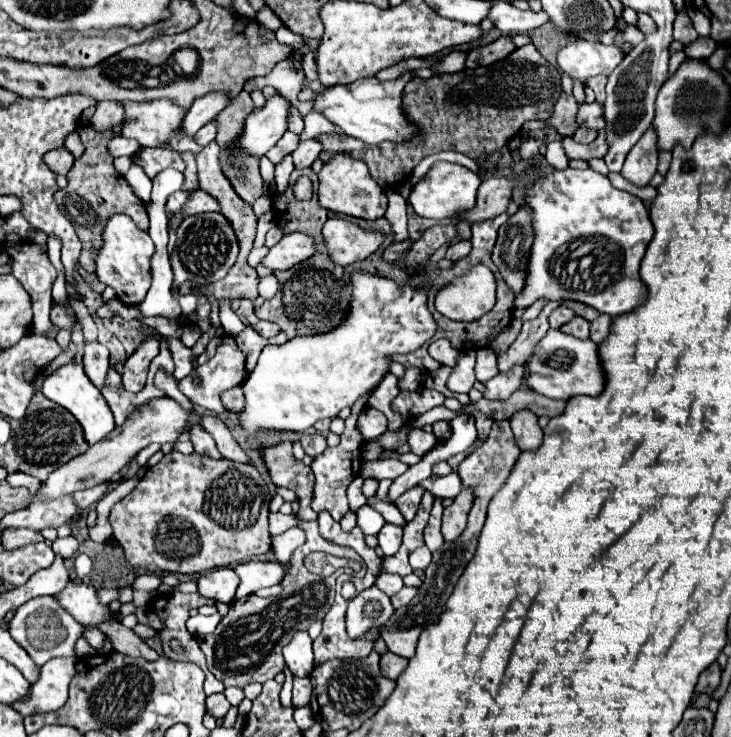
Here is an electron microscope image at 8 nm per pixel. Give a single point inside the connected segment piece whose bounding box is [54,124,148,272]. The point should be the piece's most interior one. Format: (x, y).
(94, 192)

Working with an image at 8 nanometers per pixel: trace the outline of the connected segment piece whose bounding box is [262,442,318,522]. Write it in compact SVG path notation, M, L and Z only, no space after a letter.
M280 442L262 448L262 460L276 486L284 486L296 492L300 500L300 510L296 514L298 520L316 520L318 514L310 508L314 476L310 466L292 456L292 442Z

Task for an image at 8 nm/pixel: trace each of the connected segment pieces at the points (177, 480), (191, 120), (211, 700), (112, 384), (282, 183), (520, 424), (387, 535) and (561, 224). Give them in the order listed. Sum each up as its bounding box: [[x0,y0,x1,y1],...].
[[110,450,270,574],[178,92,228,136],[206,692,230,720],[102,370,164,426],[276,154,294,192],[510,410,542,452],[378,524,402,556],[516,170,654,316]]

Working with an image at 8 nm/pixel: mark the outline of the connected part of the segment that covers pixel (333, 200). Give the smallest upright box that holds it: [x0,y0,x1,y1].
[318,154,388,220]

